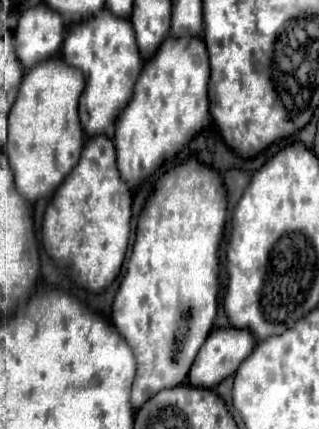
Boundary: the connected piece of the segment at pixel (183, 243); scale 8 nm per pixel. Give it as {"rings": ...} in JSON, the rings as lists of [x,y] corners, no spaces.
{"rings":[[[196,158],[186,160],[160,178],[148,204],[138,220],[138,234],[128,262],[126,276],[118,288],[112,304],[112,322],[120,336],[130,344],[138,370],[132,386],[132,408],[138,410],[150,396],[162,388],[182,384],[188,370],[210,334],[218,308],[218,246],[222,242],[222,228],[226,222],[226,188],[214,168],[200,164]]]}

